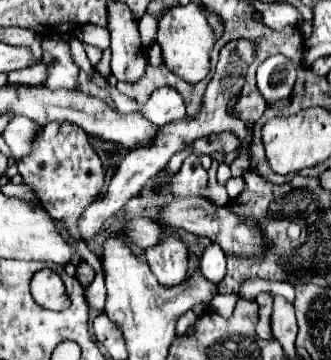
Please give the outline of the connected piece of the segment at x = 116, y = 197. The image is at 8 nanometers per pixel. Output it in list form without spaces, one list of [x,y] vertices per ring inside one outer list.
[[[240,38],[240,40],[232,40],[228,42],[222,50],[220,50],[220,58],[218,58],[218,64],[214,68],[214,74],[212,74],[212,80],[204,92],[204,98],[202,98],[202,110],[200,114],[196,114],[194,118],[184,118],[180,122],[174,122],[170,126],[164,126],[158,130],[154,142],[150,146],[142,146],[142,148],[136,148],[136,150],[128,150],[128,154],[124,156],[124,160],[120,160],[104,196],[100,196],[96,202],[92,202],[84,214],[80,214],[78,218],[78,230],[80,230],[80,238],[84,242],[90,242],[98,230],[102,228],[102,224],[112,216],[116,214],[132,196],[136,196],[152,178],[158,176],[158,172],[168,164],[168,160],[178,152],[178,150],[184,150],[184,144],[182,142],[192,142],[192,140],[198,140],[198,138],[204,138],[204,136],[210,136],[210,134],[218,134],[218,132],[230,132],[230,134],[236,134],[236,138],[240,142],[244,142],[246,136],[250,136],[250,128],[246,128],[246,124],[240,119],[230,117],[227,114],[228,102],[232,98],[238,98],[240,96],[240,90],[244,86],[244,78],[246,78],[246,70],[248,66],[254,62],[256,58],[256,42],[252,40],[246,40],[246,38]]]

